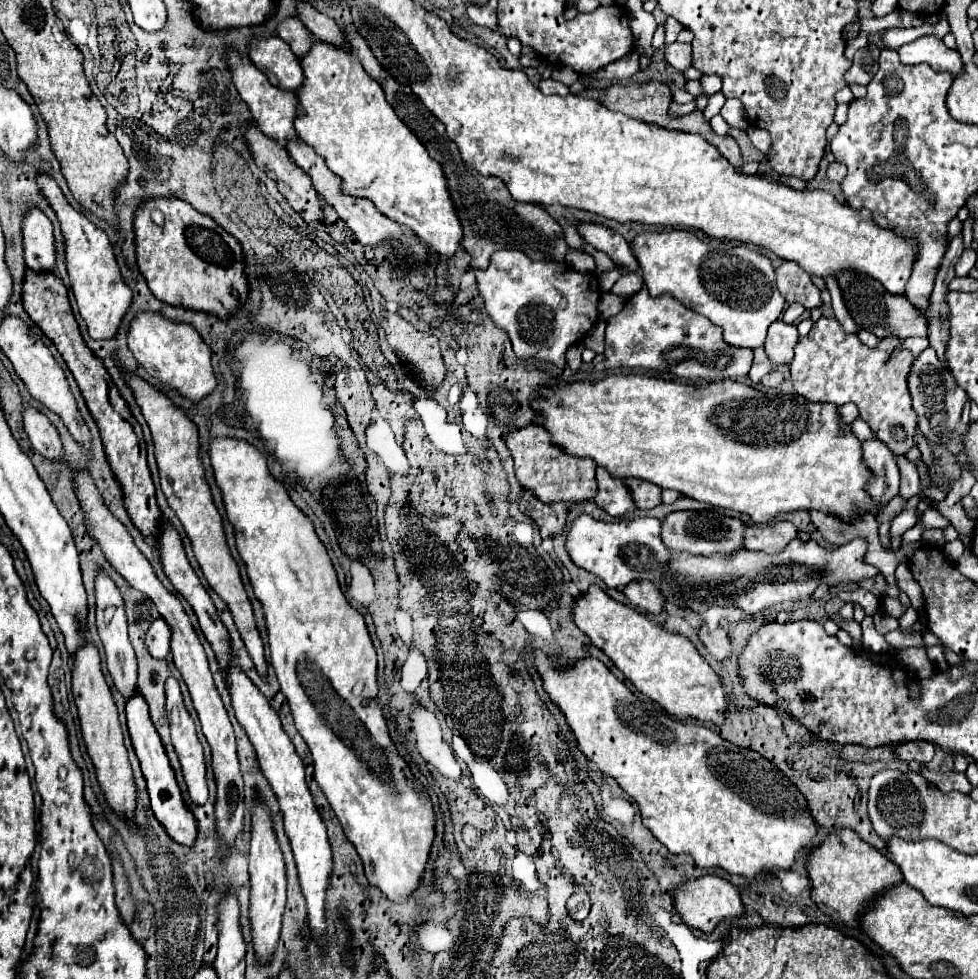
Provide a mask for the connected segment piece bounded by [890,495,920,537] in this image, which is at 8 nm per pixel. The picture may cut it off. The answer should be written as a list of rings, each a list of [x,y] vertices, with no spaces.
[[[918,495],[911,497],[908,500],[906,509],[892,520],[890,527],[890,535],[892,537],[903,535],[917,523],[916,512],[919,500]]]

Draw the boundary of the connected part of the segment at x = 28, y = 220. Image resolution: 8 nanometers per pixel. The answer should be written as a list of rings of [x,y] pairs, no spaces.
[[[30,209],[24,215],[24,257],[32,271],[56,271],[56,239],[52,221],[40,211]]]

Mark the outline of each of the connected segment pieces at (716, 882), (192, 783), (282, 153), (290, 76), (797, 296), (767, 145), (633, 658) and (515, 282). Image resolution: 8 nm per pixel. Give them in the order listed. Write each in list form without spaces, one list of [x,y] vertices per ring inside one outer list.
[[[704,875],[696,881],[690,881],[682,887],[678,887],[674,891],[674,901],[676,901],[676,911],[680,913],[682,921],[692,929],[704,931],[706,935],[714,933],[714,929],[722,921],[738,919],[744,915],[744,903],[742,903],[738,889],[730,881],[726,881],[724,877],[718,877],[718,875]]]
[[[168,687],[166,691],[166,713],[170,721],[170,735],[182,765],[184,781],[188,785],[188,795],[196,805],[204,805],[208,801],[208,779],[206,779],[206,763],[204,749],[196,735],[196,725],[188,715],[182,693],[178,687]]]
[[[252,125],[252,127],[246,129],[246,139],[248,139],[248,145],[250,145],[250,151],[252,151],[252,157],[254,157],[256,165],[258,165],[270,179],[274,179],[274,181],[278,183],[278,189],[280,189],[280,193],[286,197],[286,201],[290,203],[290,207],[292,207],[294,211],[298,211],[308,225],[310,225],[310,223],[322,225],[324,219],[322,219],[320,197],[318,197],[318,193],[314,191],[314,185],[310,183],[310,177],[290,159],[288,151],[286,151],[282,145],[278,145],[276,141],[272,141],[270,137],[262,135],[262,131],[260,131],[256,125]]]
[[[260,37],[250,47],[252,63],[268,75],[272,85],[282,87],[284,91],[298,91],[304,81],[300,59],[286,47],[278,37]]]
[[[784,261],[776,269],[776,283],[778,283],[778,291],[782,293],[788,305],[800,303],[806,309],[814,309],[822,305],[820,289],[812,283],[810,275],[802,271],[802,267],[798,267],[798,263]]]
[[[748,129],[748,137],[752,139],[752,143],[764,153],[764,155],[770,155],[770,149],[772,149],[772,141],[770,141],[770,133],[764,131],[764,129]]]
[[[592,585],[588,593],[576,601],[574,623],[610,657],[610,661],[640,693],[658,703],[668,715],[678,719],[692,717],[714,725],[726,723],[728,699],[724,687],[708,661],[684,635],[656,627],[642,613],[614,601],[596,585]]]
[[[498,251],[494,253],[494,259],[486,271],[472,269],[476,273],[476,285],[478,293],[482,293],[482,299],[486,303],[486,313],[494,321],[494,325],[502,327],[502,331],[508,333],[514,353],[518,359],[536,359],[554,363],[558,369],[566,367],[566,351],[572,347],[580,337],[584,339],[590,327],[598,319],[596,305],[600,301],[600,285],[598,277],[594,273],[578,273],[570,269],[566,263],[554,263],[554,261],[532,261],[520,251]]]

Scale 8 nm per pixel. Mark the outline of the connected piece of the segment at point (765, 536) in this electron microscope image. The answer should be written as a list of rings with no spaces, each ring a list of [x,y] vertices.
[[[788,521],[770,523],[764,527],[748,527],[744,535],[744,547],[772,555],[784,551],[786,543],[796,539],[796,535],[798,535],[796,527]]]

